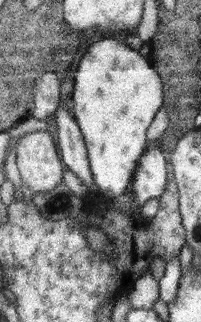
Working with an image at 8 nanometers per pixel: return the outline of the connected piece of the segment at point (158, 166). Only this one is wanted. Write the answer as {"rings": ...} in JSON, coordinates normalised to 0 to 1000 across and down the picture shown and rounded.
{"rings":[[[801,457],[726,466],[692,491],[647,596],[677,612],[701,652],[761,615],[796,615],[831,587],[831,494]]]}

